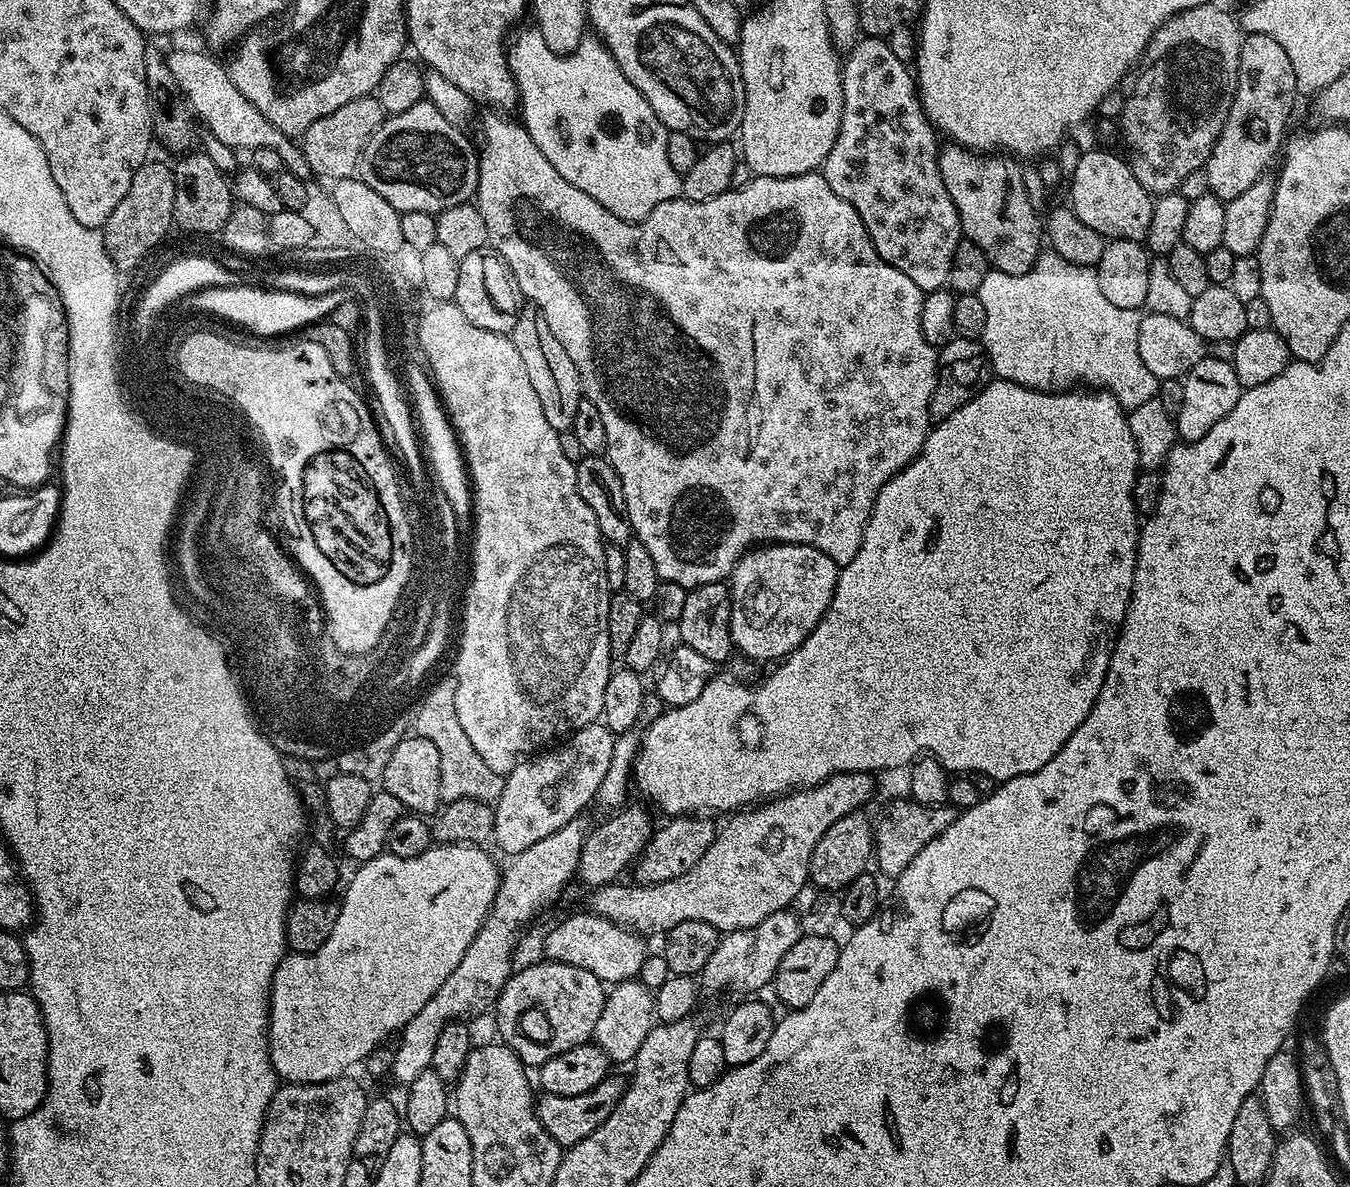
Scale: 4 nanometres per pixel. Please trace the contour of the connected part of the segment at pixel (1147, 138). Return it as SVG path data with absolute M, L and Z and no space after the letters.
M1212 2L1179 12L1152 36L1147 50L1127 81L1128 89L1127 84L1123 89L1124 109L1118 117L1118 132L1122 140L1124 136L1123 151L1134 178L1138 178L1138 182L1142 182L1153 197L1177 191L1183 179L1203 168L1210 158L1214 142L1218 134L1222 134L1222 126L1234 102L1243 41L1244 31L1237 17Z

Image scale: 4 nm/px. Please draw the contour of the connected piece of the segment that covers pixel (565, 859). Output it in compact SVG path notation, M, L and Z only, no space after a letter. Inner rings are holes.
M584 818L566 822L560 830L542 838L540 842L526 847L521 853L513 855L508 860L508 868L503 869L498 894L488 911L487 918L482 922L470 950L458 962L454 974L438 986L438 994L410 1018L410 1022L399 1033L400 1045L395 1045L396 1057L392 1063L391 1079L396 1079L401 1086L407 1086L422 1074L422 1070L432 1067L434 1045L438 1042L438 1034L452 1020L464 1020L468 1016L476 1016L495 1005L500 997L500 991L512 977L512 951L516 948L516 939L520 936L520 924L528 924L535 918L536 912L548 908L564 892L564 887L571 880L575 881L580 866L580 844L590 824ZM568 840L576 840L568 844Z

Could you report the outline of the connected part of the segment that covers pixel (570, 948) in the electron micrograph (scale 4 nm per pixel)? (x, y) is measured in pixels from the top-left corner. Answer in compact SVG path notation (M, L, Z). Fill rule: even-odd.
M585 910L566 917L545 934L543 955L570 966L582 966L582 970L590 970L605 985L613 986L640 976L644 968L644 940L643 935Z

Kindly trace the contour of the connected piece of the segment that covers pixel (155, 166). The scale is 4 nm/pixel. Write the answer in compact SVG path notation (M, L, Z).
M149 158L142 166L138 166L138 174L134 174L134 182L130 182L130 190L126 190L126 198L114 206L114 214L108 219L108 247L111 248L112 256L119 260L120 265L132 265L132 234L158 234L169 235L173 218L174 208L174 174L169 165L162 161Z

